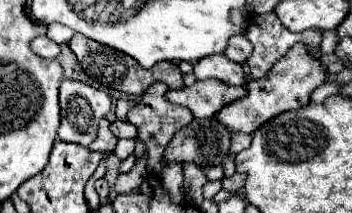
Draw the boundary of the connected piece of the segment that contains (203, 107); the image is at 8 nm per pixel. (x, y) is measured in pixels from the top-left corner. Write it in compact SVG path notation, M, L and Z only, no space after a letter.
M196 80L192 86L168 90L166 100L186 106L194 118L212 118L226 104L246 96L244 86L230 86L218 80Z

